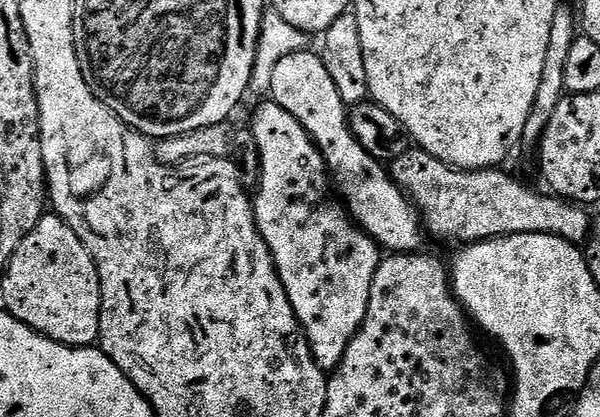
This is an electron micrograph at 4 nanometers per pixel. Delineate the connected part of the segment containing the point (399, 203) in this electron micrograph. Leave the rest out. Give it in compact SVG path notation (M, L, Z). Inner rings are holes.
M311 52L285 55L281 63L273 67L273 79L269 90L270 100L285 107L285 111L289 111L289 115L293 115L293 119L297 119L297 123L301 123L301 127L305 127L307 134L315 140L315 145L321 151L327 164L334 188L355 224L363 232L368 233L384 250L392 254L416 252L422 246L419 244L422 243L423 237L425 238L425 230L421 224L418 209L411 204L406 193L397 187L397 183L385 168L384 162L378 161L376 157L369 155L369 151L365 151L365 147L361 147L361 143L355 138L355 133L347 121L348 106L343 104L341 95L337 95L337 86L334 85L329 71L325 71L322 56L318 52Z

